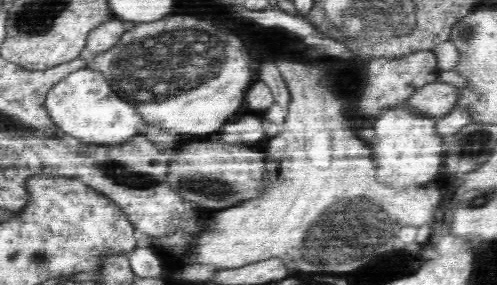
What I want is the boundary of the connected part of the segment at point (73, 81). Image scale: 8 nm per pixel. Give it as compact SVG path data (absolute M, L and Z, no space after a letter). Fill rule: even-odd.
M87 66L71 72L56 83L48 91L44 106L47 107L52 123L56 124L64 135L78 138L82 143L117 146L120 142L129 142L133 136L144 135L144 130L147 129L132 104L124 102L114 93L101 72Z

